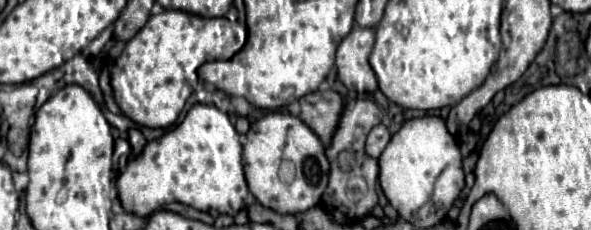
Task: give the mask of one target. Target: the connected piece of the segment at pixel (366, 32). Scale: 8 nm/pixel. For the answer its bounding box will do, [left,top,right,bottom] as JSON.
[336,27,378,93]

